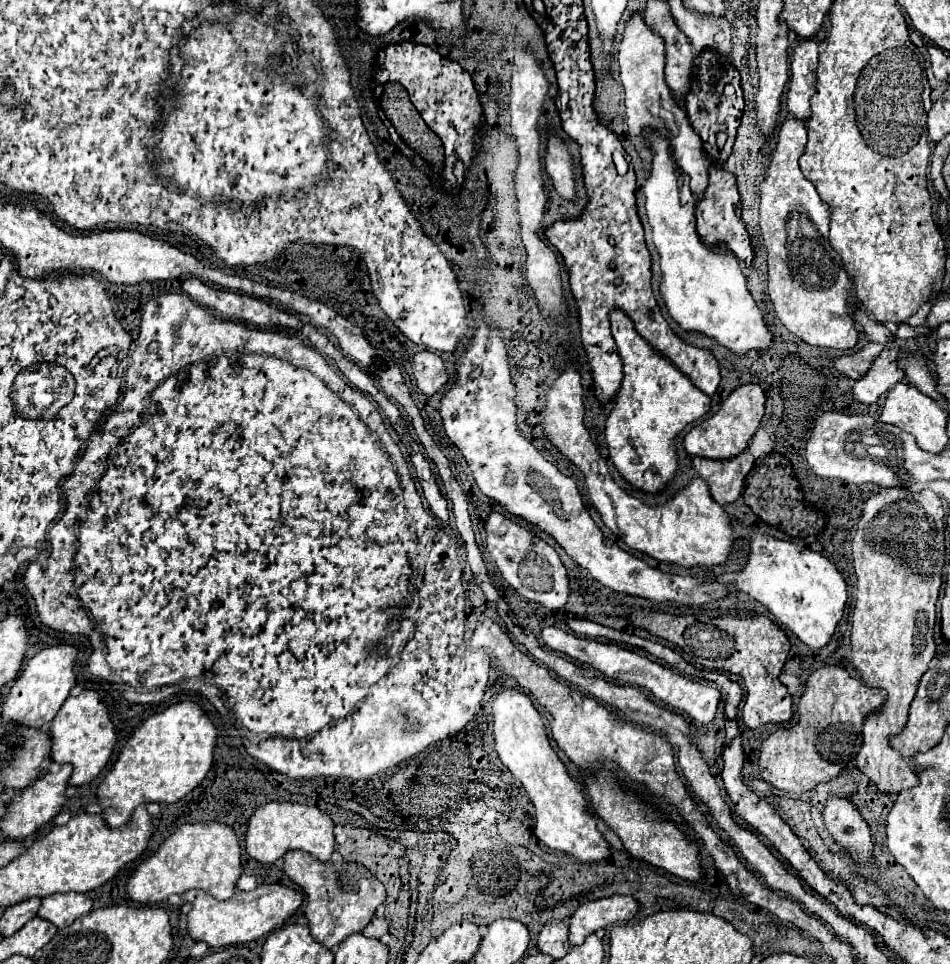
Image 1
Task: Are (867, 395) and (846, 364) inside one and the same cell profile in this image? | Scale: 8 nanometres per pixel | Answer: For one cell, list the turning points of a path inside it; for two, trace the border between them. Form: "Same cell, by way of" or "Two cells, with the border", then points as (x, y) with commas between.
Two cells, with the border (856, 380), (860, 379), (867, 372), (871, 363), (880, 354), (883, 354), (884, 350), (888, 347)

